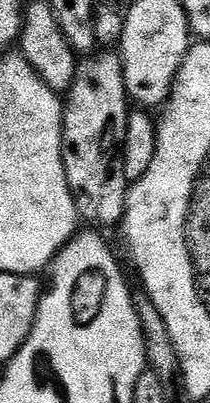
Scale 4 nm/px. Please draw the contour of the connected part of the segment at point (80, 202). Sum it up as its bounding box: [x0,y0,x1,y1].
[63,54,129,228]

